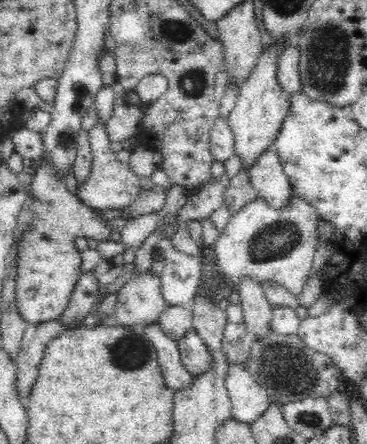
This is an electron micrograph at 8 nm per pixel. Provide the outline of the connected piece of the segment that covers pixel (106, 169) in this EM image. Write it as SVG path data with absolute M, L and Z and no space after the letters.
M98 123L88 130L89 144L92 152L92 167L90 175L78 183L76 197L83 203L96 210L124 209L139 197L142 188L140 177L136 175L128 163L120 162L116 153L112 151L110 138L106 131L106 124Z

